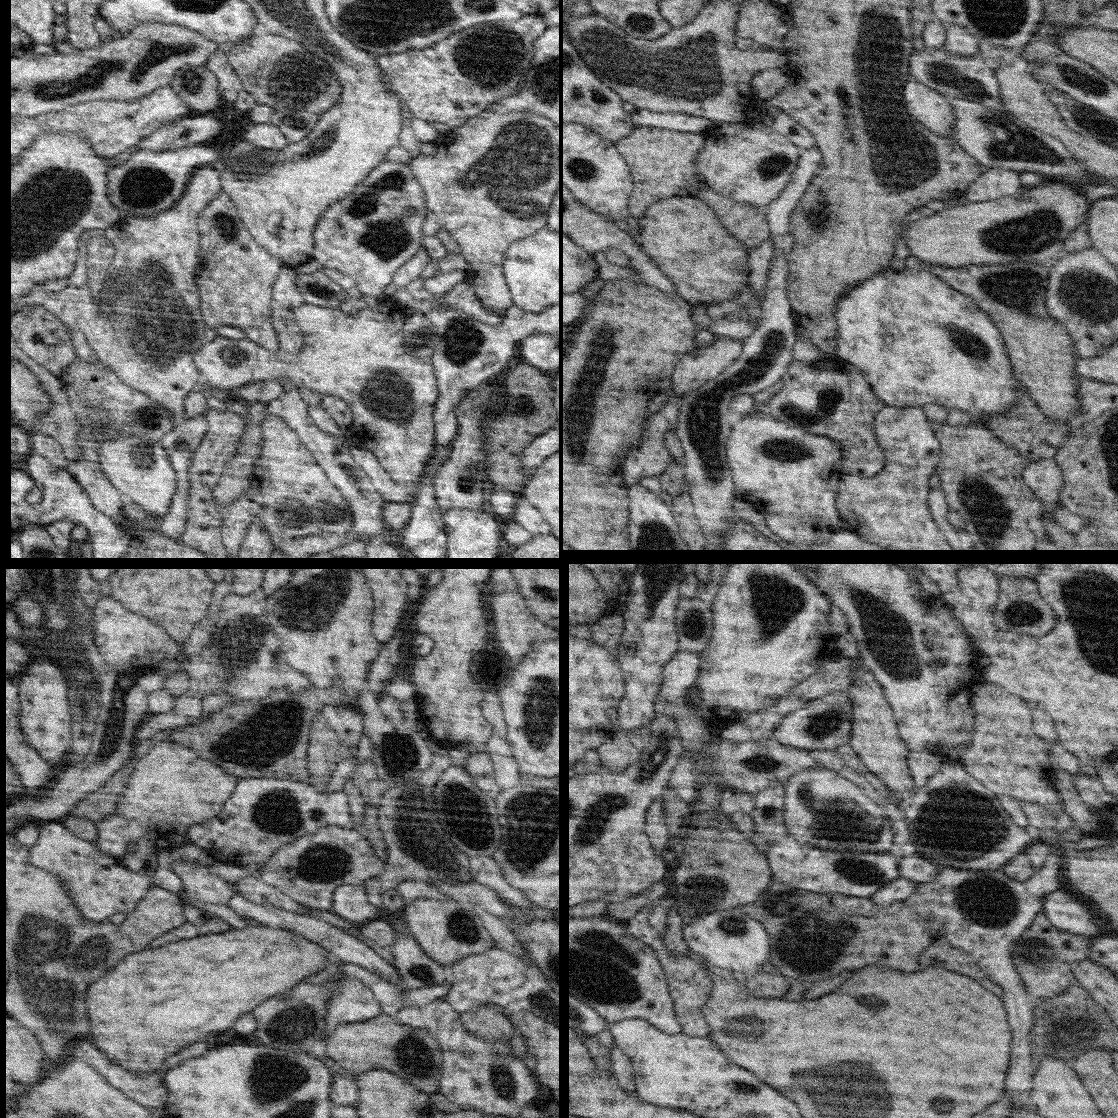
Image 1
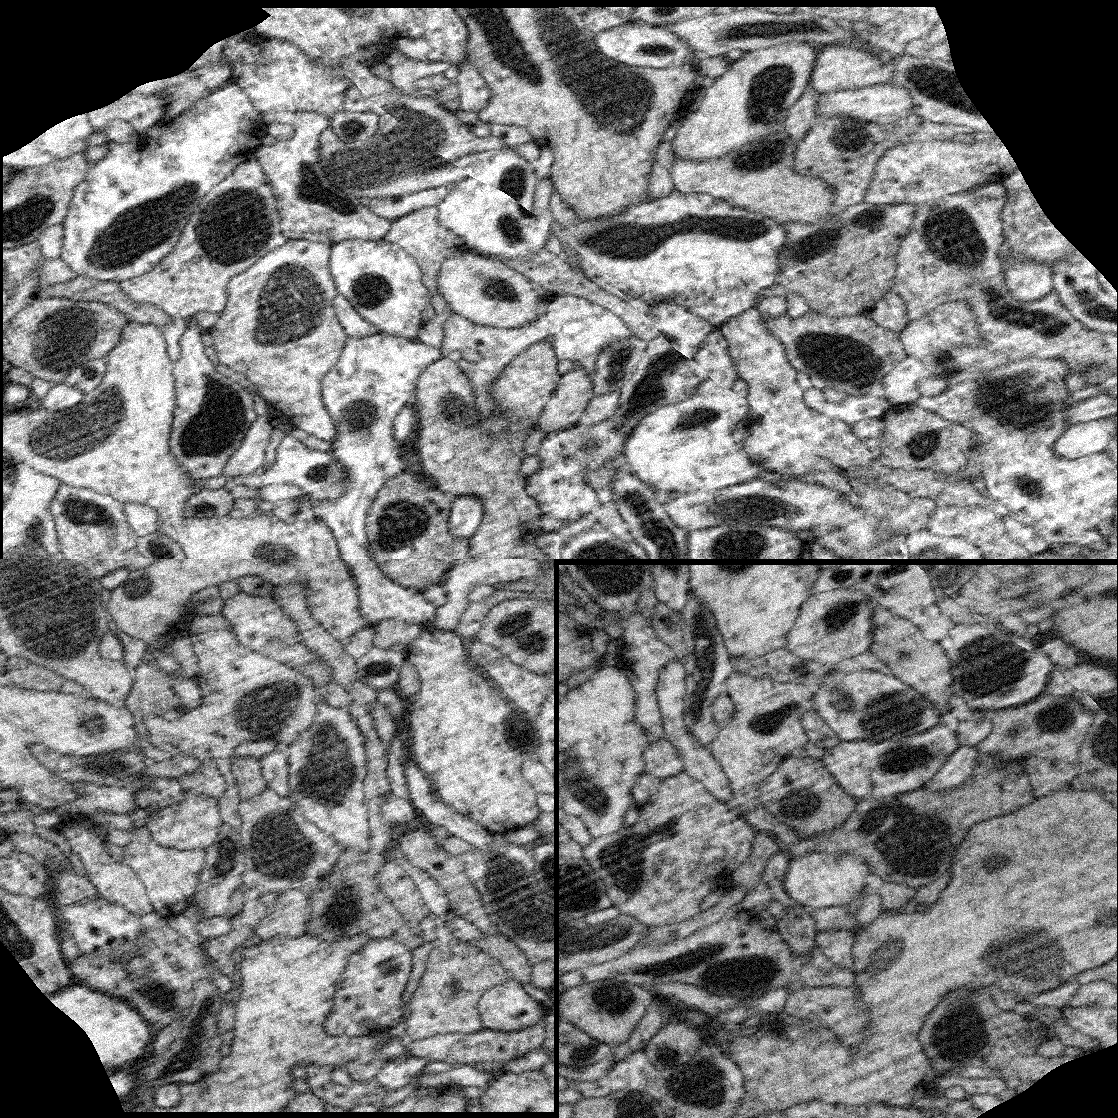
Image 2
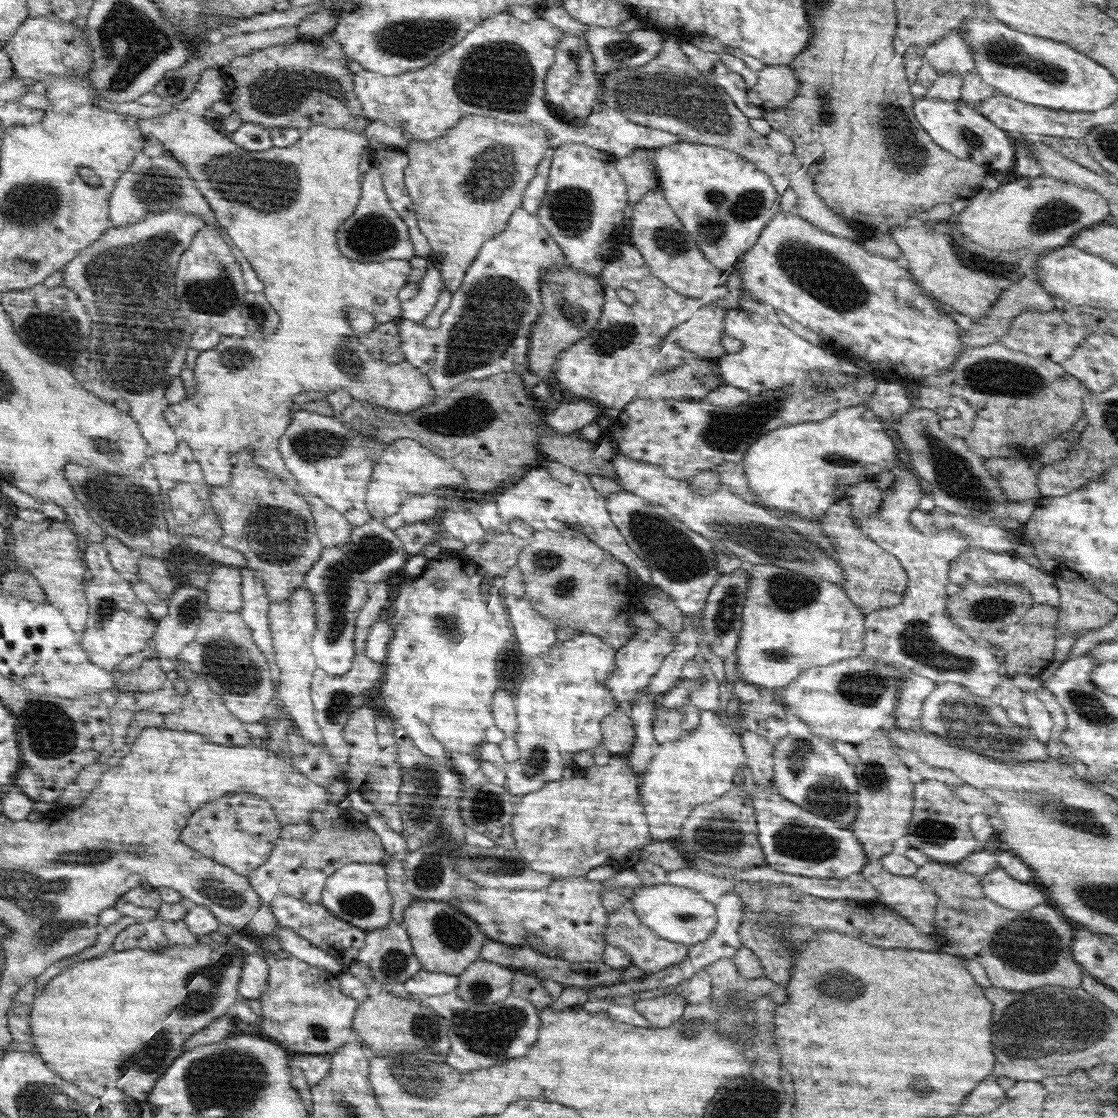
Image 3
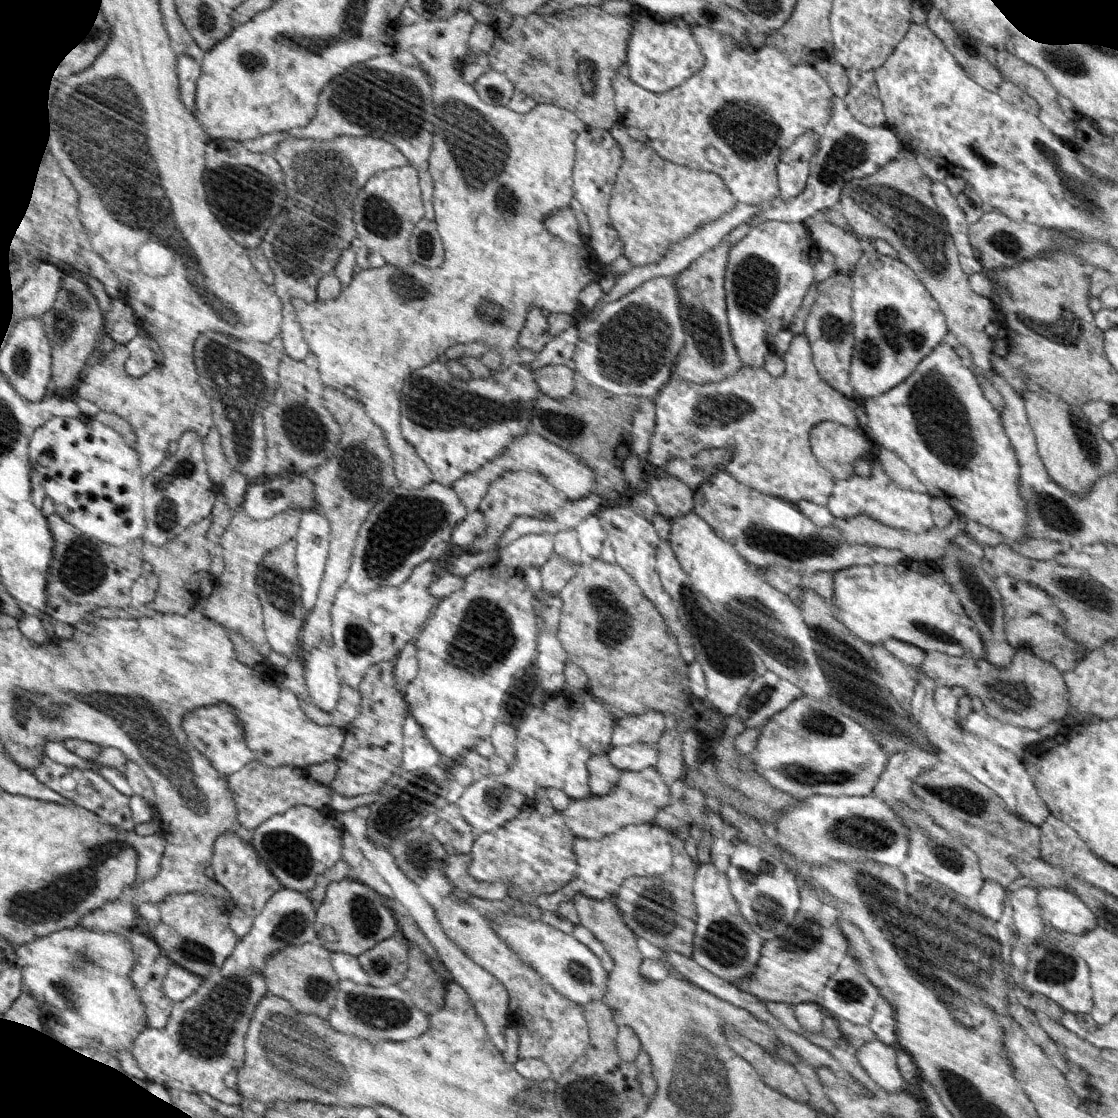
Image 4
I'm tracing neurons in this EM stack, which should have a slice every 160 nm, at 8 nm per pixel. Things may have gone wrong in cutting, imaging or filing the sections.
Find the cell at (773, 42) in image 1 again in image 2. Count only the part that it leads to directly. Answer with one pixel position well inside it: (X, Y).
(405, 72)

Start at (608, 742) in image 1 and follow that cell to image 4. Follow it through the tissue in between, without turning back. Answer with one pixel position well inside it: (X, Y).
(603, 777)

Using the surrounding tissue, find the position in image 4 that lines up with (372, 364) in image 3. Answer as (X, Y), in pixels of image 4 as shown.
(517, 344)

